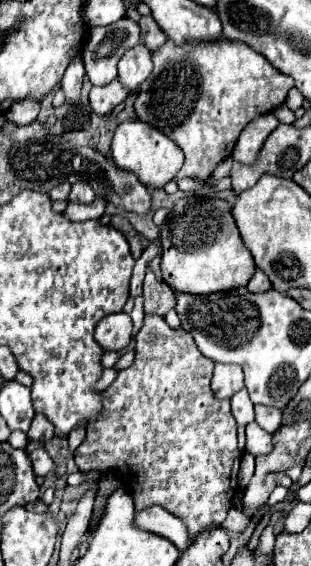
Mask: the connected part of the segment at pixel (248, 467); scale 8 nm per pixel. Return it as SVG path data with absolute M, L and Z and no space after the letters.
M244 453L242 467L240 467L240 475L238 475L238 481L240 481L240 487L242 489L250 483L252 475L254 475L254 457L250 453Z

